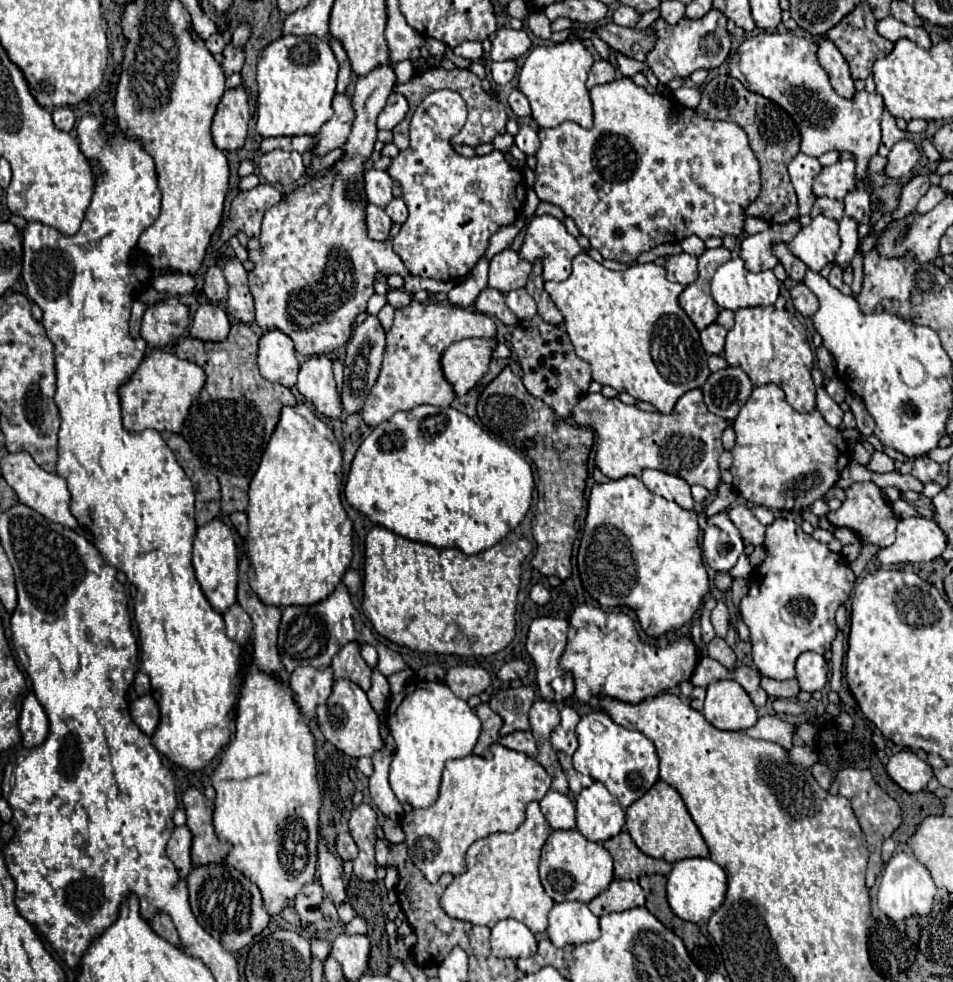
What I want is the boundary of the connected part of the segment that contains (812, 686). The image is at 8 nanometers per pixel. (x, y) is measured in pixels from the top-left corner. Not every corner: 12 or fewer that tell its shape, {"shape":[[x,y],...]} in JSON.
{"shape":[[816,652],[796,660],[800,690],[822,690],[828,680],[828,662]]}

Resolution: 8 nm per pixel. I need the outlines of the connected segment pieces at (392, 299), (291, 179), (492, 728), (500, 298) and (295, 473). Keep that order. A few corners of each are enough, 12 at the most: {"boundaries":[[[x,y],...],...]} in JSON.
{"boundaries":[[[390,290],[386,294],[394,308],[410,304],[406,290]],[[272,150],[260,156],[260,174],[274,186],[304,176],[298,152]],[[488,706],[474,708],[482,734],[474,754],[490,758],[488,750],[500,740],[502,718]],[[492,288],[478,294],[478,312],[502,320],[506,326],[518,324],[508,310],[504,294]],[[284,406],[248,490],[249,584],[316,604],[352,560],[342,450]]]}

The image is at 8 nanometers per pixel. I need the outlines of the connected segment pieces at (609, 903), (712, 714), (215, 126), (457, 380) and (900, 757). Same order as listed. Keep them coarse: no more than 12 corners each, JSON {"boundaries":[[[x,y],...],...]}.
{"boundaries":[[[614,878],[588,902],[600,918],[644,906],[638,882]],[[736,680],[708,684],[702,714],[718,730],[748,730],[756,706]],[[242,86],[226,90],[212,120],[216,148],[242,148],[250,108]],[[466,338],[440,366],[458,396],[488,372],[496,338]],[[910,750],[886,764],[888,776],[906,792],[920,792],[932,768]]]}

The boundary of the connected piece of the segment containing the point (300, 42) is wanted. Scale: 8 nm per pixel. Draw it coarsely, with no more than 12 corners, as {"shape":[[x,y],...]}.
{"shape":[[318,36],[258,58],[256,132],[318,134],[338,62]]}

